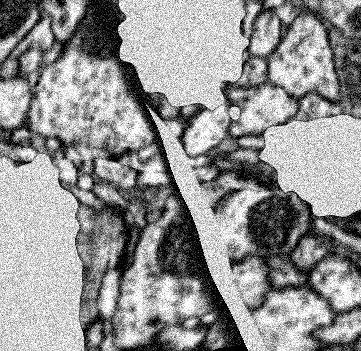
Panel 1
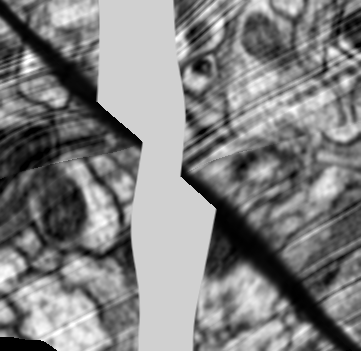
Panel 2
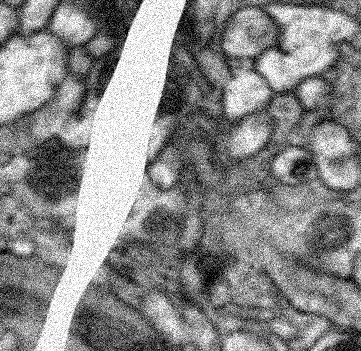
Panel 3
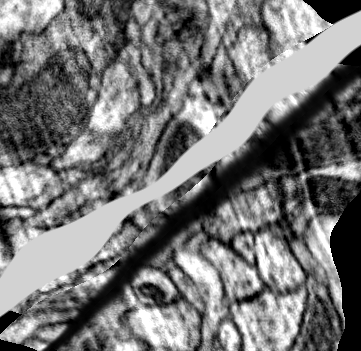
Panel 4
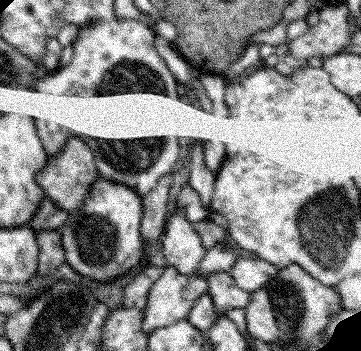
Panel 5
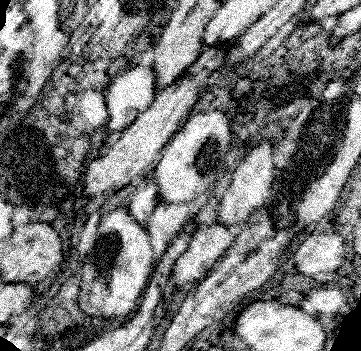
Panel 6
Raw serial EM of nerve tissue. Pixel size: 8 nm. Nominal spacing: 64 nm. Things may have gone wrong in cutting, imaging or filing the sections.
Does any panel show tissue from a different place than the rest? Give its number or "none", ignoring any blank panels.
6

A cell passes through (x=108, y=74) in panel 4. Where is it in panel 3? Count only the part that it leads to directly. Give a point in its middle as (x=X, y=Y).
(x=156, y=309)

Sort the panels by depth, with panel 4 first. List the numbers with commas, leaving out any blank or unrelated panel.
4, 3, 2, 1, 5

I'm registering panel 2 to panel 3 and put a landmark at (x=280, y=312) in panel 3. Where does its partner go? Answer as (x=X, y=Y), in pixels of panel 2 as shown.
(x=328, y=86)

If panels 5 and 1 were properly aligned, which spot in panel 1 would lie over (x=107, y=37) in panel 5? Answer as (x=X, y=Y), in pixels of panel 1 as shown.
(x=165, y=307)

